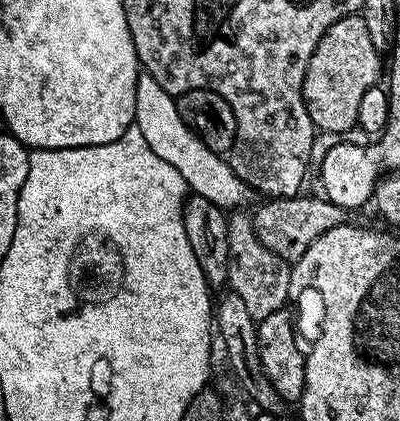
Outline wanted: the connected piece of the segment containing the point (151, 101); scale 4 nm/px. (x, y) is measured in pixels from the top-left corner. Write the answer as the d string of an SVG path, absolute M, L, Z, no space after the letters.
M141 74L136 81L136 118L134 125L146 137L146 145L162 157L162 161L174 165L178 173L186 181L189 192L206 197L206 201L214 201L214 205L225 209L244 209L254 198L254 192L243 179L237 177L232 166L223 154L211 151L208 146L182 121L176 108L173 95L166 93L154 77Z

